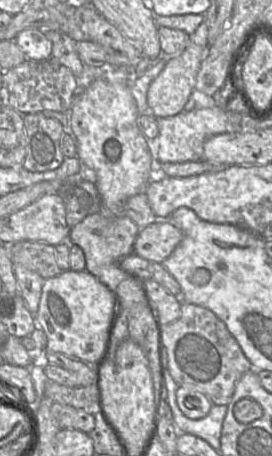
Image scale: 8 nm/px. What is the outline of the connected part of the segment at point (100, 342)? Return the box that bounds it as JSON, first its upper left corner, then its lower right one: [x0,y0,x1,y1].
[35,269,115,368]

